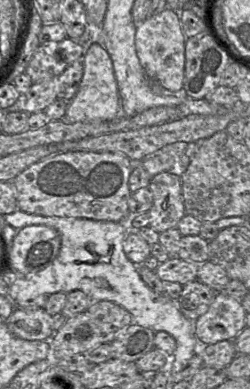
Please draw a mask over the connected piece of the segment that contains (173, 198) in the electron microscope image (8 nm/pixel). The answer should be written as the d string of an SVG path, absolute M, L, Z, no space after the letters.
M171 172L158 173L151 178L148 187L153 194L149 226L159 233L177 228L186 214L180 175Z

